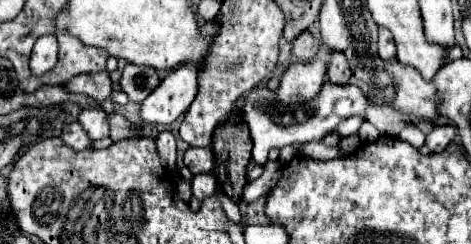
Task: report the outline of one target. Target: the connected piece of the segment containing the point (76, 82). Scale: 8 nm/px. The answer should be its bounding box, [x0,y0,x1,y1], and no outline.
[62,71,112,103]

